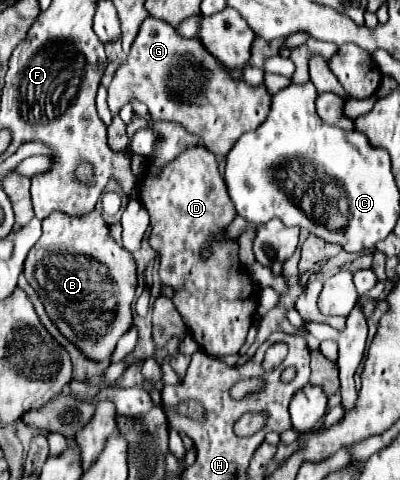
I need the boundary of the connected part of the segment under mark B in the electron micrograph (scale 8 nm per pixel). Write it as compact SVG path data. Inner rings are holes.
M92 210L90 216L82 218L66 216L64 212L54 212L44 218L42 236L28 252L24 274L44 304L50 320L88 360L102 362L110 358L116 342L134 326L132 300L136 296L136 262L132 254L110 236L108 224L98 210Z

